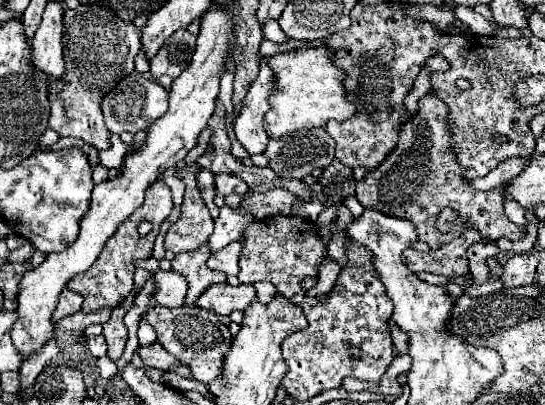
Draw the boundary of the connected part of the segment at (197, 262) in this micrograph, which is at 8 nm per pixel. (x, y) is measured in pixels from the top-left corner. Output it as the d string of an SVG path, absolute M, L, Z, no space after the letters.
M204 244L196 252L182 252L182 254L176 254L172 260L172 270L180 272L188 280L188 294L186 294L188 306L194 306L196 298L210 284L226 282L226 278L228 278L228 276L224 276L224 272L216 272L206 266L208 256L210 256L208 244Z

